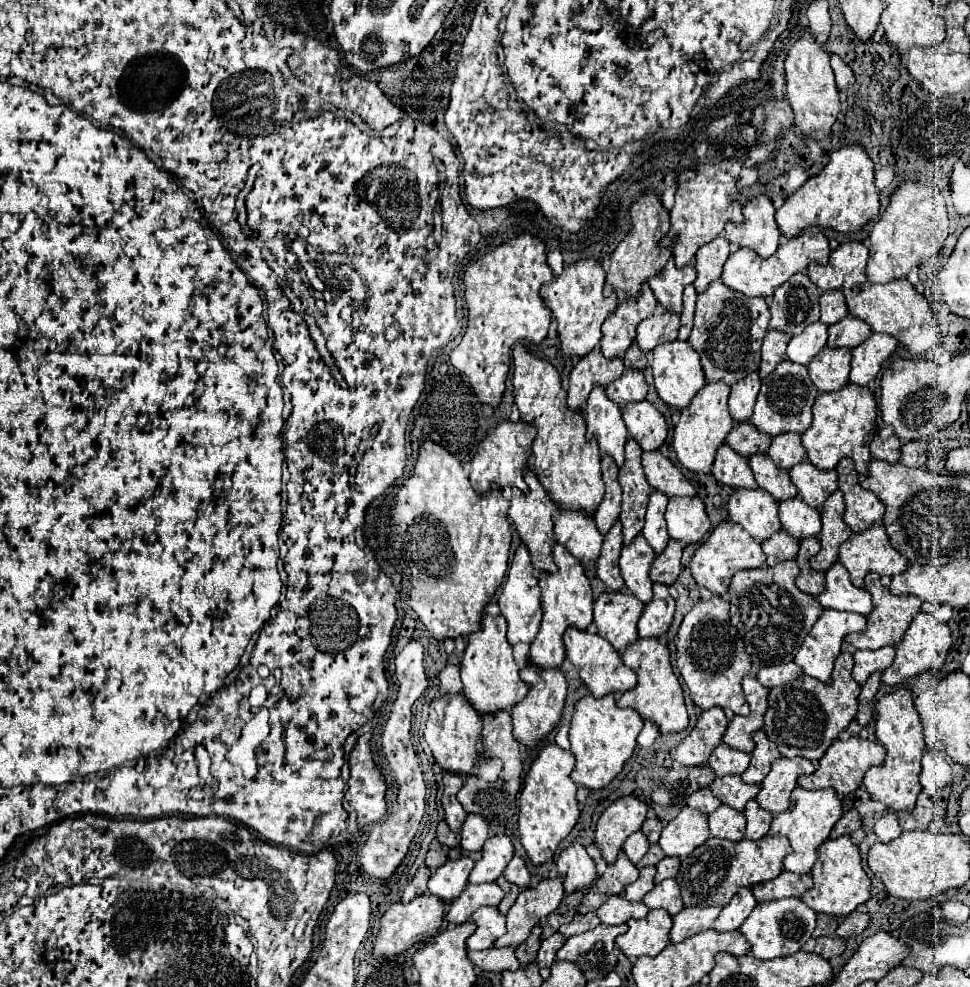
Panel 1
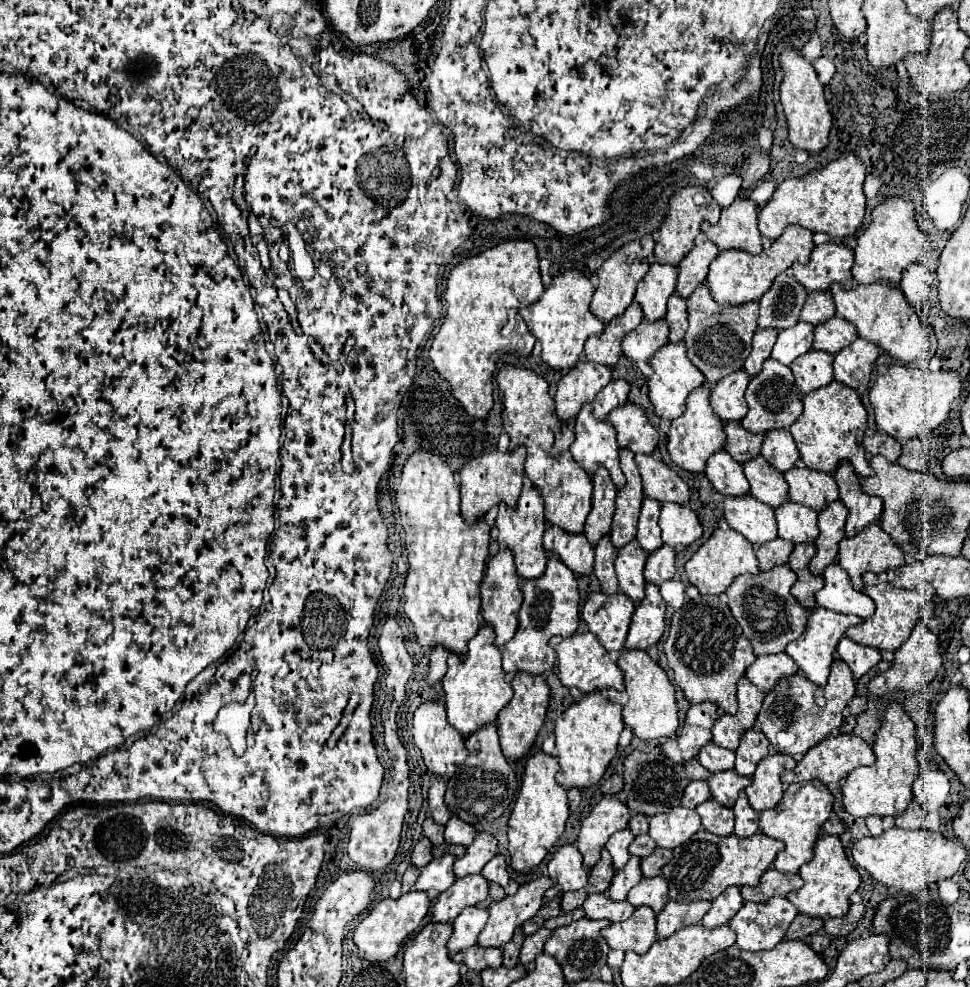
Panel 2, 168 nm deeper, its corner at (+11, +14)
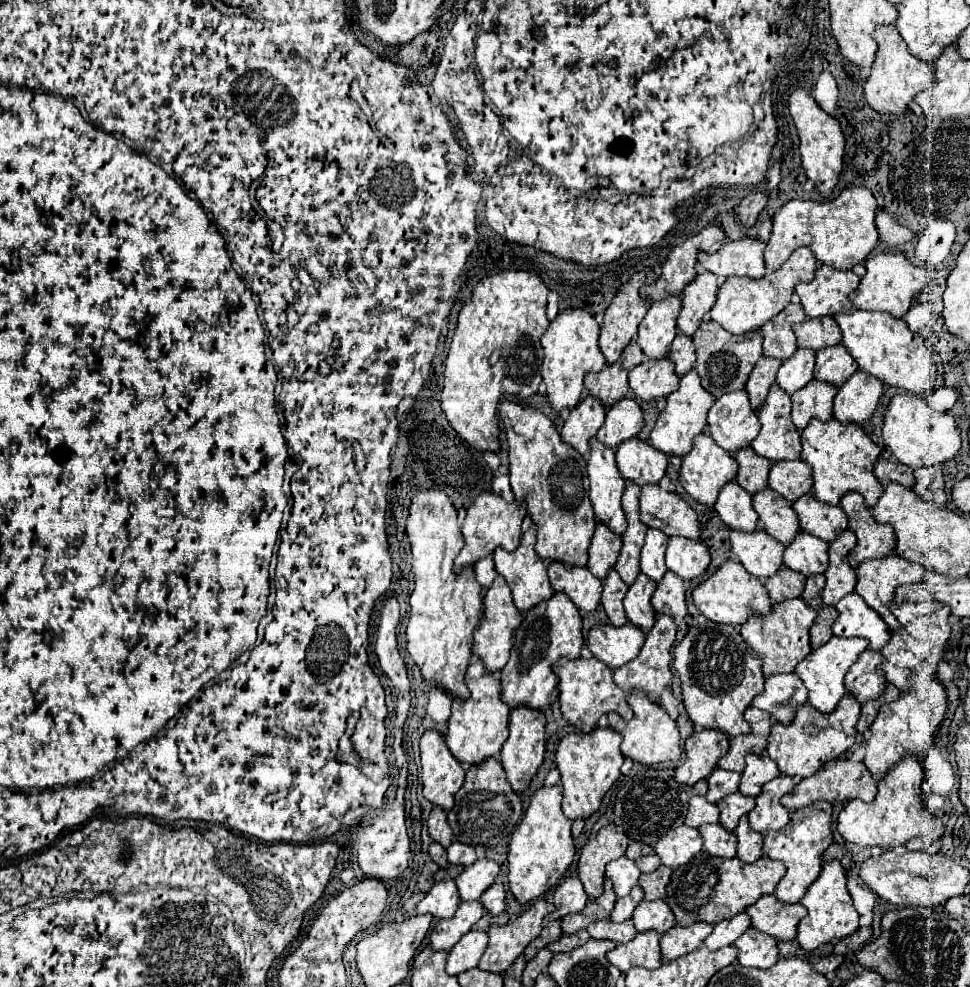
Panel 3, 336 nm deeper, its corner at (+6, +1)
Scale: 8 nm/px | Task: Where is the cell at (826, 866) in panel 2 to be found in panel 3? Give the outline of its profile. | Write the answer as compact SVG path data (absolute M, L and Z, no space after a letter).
M839 861L825 863L821 869L821 875L817 881L807 889L805 897L799 901L807 909L807 917L801 919L799 929L797 929L797 943L805 951L813 951L823 943L839 941L859 929L859 913L853 907L851 895L847 891L847 879L845 871L839 865Z

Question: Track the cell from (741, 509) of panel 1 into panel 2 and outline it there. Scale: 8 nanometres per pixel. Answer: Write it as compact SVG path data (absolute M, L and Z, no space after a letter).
M752 494L724 498L724 518L730 528L740 532L754 546L778 536L774 508L762 504Z

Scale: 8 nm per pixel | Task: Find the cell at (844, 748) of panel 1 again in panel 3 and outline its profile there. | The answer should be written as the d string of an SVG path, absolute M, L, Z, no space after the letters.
M835 759L829 761L827 765L823 765L823 769L815 775L811 775L809 779L801 779L795 789L791 793L787 793L781 799L781 805L787 807L789 811L797 811L801 807L811 805L813 801L827 801L827 803L835 803L835 801L851 801L851 799L861 799L865 803L871 803L877 795L877 781L871 779L871 773L867 773L863 763L855 763L855 761L847 761L847 759Z

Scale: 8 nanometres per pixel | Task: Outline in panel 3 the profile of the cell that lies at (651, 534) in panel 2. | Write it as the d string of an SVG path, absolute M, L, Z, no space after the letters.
M647 529L645 545L641 551L641 573L645 573L655 583L659 583L667 571L665 549L667 549L667 537L663 537L659 529Z

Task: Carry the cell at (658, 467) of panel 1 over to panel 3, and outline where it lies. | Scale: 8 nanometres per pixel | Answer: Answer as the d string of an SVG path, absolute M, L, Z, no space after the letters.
M645 485L639 497L641 521L647 527L663 531L667 537L687 537L699 539L697 513L677 495L667 493L659 485Z

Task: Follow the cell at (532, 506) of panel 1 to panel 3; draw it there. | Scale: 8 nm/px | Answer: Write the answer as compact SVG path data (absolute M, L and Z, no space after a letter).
M531 525L529 531L521 537L519 547L513 553L507 553L505 549L497 549L493 553L493 563L495 563L495 571L507 581L511 593L513 593L513 601L515 607L519 611L529 611L533 609L537 603L547 601L553 593L551 593L551 585L547 581L547 565L543 565L543 561L537 557L535 553L535 527Z

